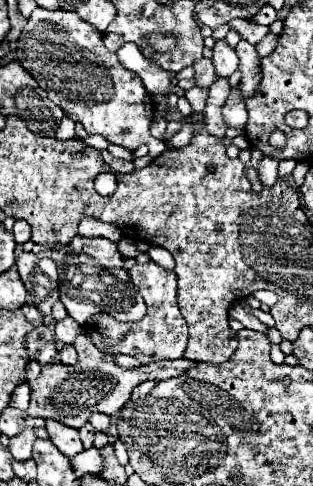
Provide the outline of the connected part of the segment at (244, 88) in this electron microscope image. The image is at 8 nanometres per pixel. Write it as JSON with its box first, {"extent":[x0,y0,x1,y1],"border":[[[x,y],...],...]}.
{"extent":[236,42,262,98],"border":[[[240,42],[236,46],[236,54],[240,58],[240,92],[242,98],[252,98],[252,94],[256,94],[262,72],[260,72],[260,56],[256,52],[256,48],[248,42]]]}

